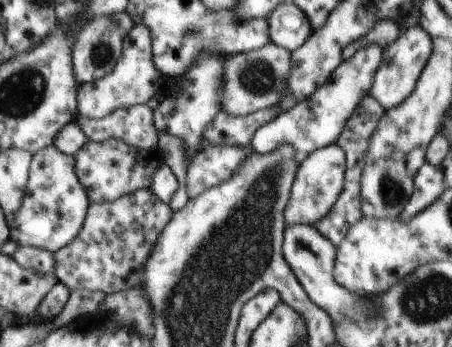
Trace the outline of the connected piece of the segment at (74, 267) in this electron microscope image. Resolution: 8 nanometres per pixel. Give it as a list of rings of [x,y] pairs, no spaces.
[[[150,189],[139,190],[134,194],[124,194],[114,202],[91,202],[89,204],[82,230],[70,244],[52,253],[54,256],[54,274],[57,280],[65,284],[71,291],[86,288],[86,290],[102,291],[105,295],[124,292],[142,284],[144,278],[144,262],[155,249],[160,234],[172,220],[172,210],[164,204]]]

